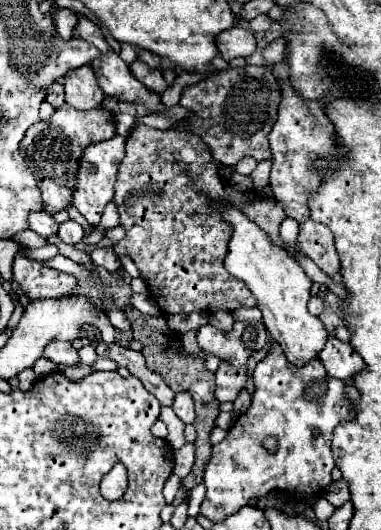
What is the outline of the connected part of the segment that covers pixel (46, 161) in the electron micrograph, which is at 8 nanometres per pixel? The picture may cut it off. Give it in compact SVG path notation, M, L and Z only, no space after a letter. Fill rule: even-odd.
M68 104L56 108L56 112L48 120L40 120L28 130L28 134L24 136L24 140L20 144L26 152L28 168L32 168L32 174L36 176L36 182L42 190L44 210L48 214L66 210L72 204L78 162L82 158L84 148L90 144L102 142L102 140L110 140L114 136L116 136L116 126L114 126L112 112L108 112L104 108L82 112Z

